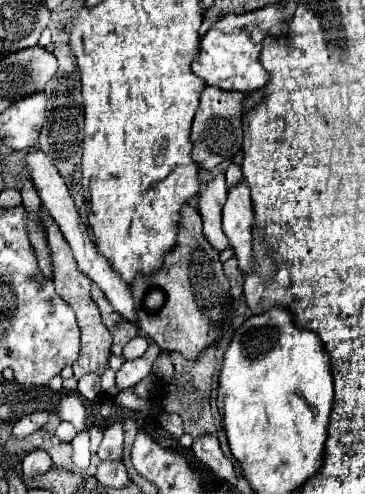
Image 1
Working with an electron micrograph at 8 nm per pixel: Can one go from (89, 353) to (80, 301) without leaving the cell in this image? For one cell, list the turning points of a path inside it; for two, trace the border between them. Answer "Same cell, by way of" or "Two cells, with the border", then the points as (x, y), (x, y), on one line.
Same cell, by way of (92, 350), (92, 327)

